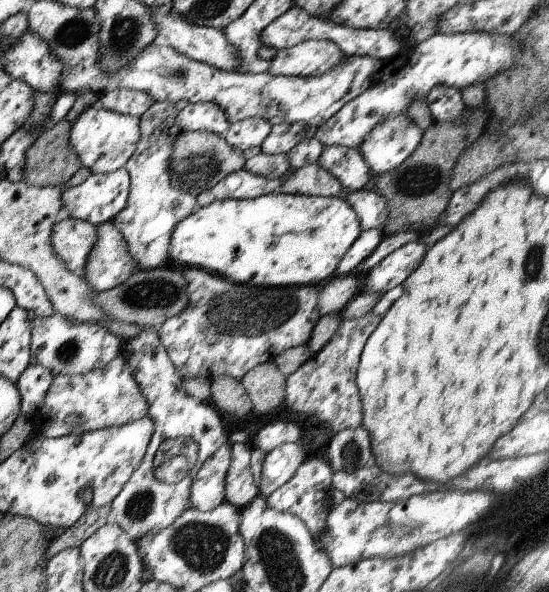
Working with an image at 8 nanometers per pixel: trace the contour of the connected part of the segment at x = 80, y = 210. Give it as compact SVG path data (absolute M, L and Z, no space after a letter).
M122 167L111 173L90 175L87 180L75 187L60 186L61 206L66 216L92 223L94 226L110 221L125 206L130 190L128 171Z

